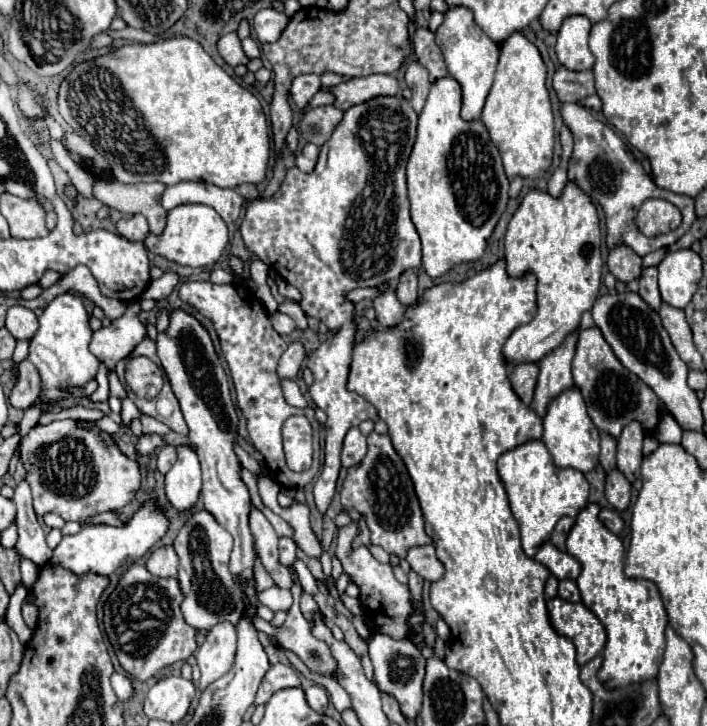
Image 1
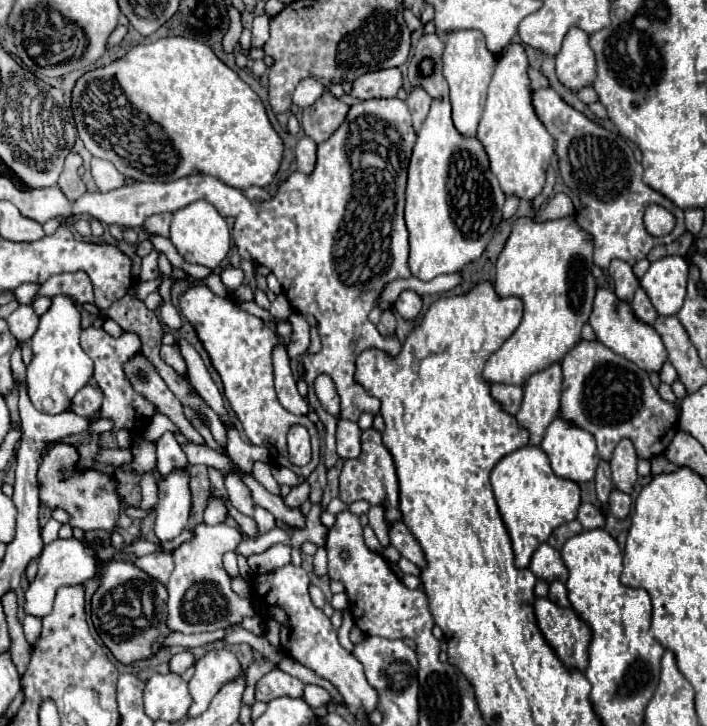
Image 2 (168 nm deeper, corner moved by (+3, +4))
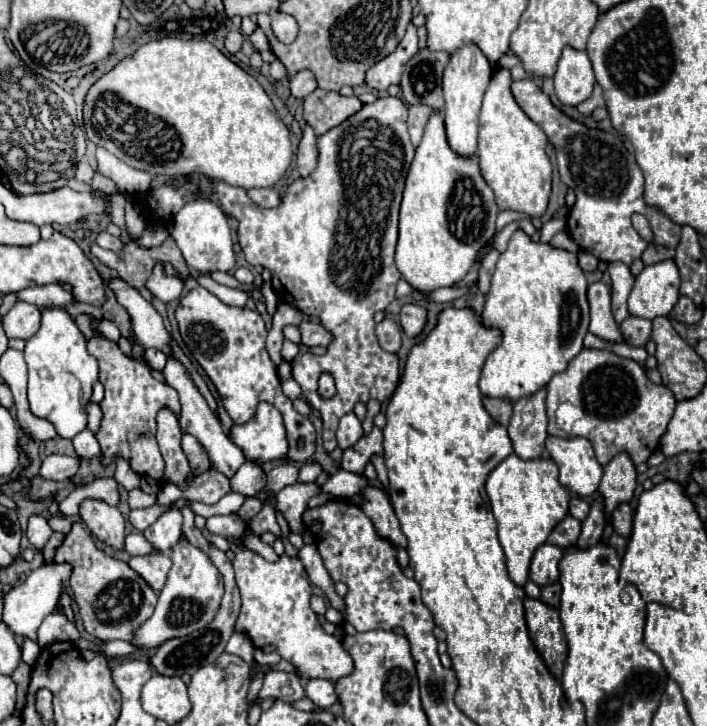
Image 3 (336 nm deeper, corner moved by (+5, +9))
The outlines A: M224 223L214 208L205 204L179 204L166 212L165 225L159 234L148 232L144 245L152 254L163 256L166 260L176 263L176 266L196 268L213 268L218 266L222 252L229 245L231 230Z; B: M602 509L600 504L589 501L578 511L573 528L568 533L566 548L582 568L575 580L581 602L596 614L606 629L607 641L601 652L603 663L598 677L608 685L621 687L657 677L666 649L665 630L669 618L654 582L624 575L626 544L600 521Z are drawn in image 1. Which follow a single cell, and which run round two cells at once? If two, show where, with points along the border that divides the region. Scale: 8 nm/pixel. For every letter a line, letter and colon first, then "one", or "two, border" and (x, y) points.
A: one
B: one

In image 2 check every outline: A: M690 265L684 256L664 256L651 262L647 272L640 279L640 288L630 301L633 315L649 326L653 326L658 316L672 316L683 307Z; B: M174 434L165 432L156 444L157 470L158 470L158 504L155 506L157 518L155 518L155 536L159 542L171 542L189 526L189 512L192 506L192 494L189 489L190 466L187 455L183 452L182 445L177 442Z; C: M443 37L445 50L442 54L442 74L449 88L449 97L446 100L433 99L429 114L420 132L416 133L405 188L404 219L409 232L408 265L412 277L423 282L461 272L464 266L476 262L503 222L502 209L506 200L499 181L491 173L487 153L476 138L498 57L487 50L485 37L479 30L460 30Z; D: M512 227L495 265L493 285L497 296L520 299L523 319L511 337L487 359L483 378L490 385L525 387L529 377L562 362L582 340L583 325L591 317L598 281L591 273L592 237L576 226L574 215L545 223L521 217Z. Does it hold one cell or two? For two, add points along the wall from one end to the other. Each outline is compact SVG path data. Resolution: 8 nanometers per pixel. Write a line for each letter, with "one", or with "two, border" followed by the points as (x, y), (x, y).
A: two, border (640, 287), (649, 301), (658, 315)
B: two, border (187, 471), (174, 469), (165, 477), (159, 479)
C: two, border (449, 98), (452, 124), (462, 135), (475, 137)
D: one

